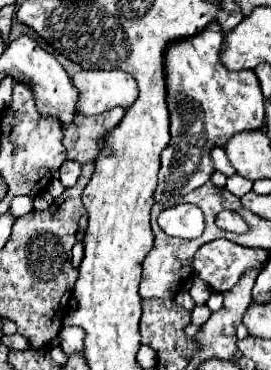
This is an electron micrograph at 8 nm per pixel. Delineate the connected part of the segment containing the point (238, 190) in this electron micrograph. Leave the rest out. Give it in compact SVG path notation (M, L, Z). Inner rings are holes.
M237 173L228 177L225 185L225 189L229 190L229 192L239 198L247 194L247 192L252 191L252 187L253 182L241 177Z

